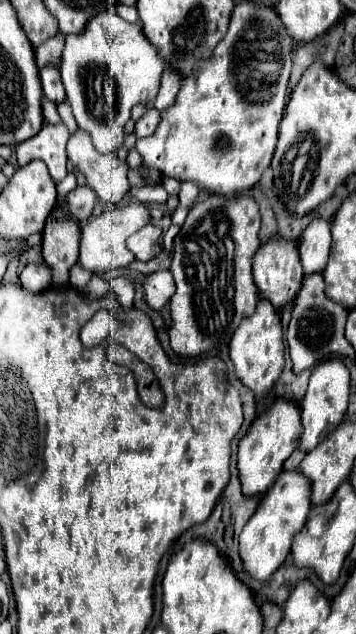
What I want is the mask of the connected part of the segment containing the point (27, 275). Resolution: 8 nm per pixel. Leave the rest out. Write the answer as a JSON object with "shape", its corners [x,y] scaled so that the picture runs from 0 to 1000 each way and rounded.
{"shape":[[[132,415],[70,418],[70,424],[53,434],[59,453],[70,453],[81,459],[126,459],[143,453],[143,443],[149,443],[149,434],[143,434],[143,424]]]}

